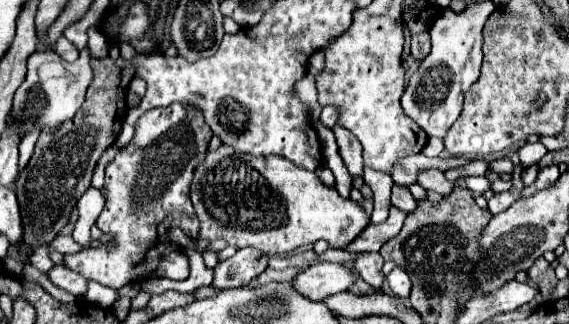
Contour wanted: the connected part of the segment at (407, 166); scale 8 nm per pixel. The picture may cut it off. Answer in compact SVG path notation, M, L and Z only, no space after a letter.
M414 154L414 156L408 156L408 158L400 158L400 162L396 162L396 166L392 166L390 176L392 176L394 184L410 186L410 184L416 182L416 176L418 176L420 170L426 170L426 168L448 170L448 168L462 166L466 162L468 162L466 158L446 158L446 160L442 160L442 158L426 158L424 154Z

